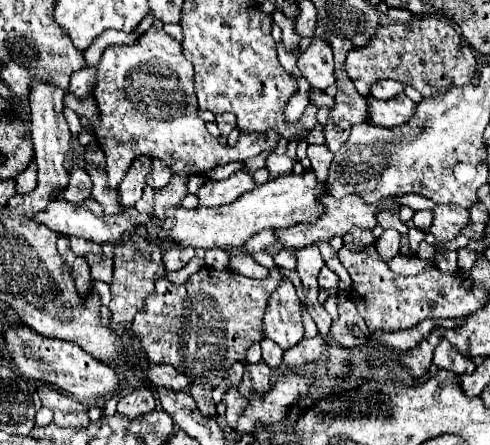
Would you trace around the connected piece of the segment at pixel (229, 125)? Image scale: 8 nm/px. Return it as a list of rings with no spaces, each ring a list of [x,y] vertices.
[[[232,113],[216,115],[216,125],[220,127],[220,131],[222,131],[222,135],[224,135],[224,137],[228,137],[228,133],[230,133],[232,129],[236,129],[236,127],[238,127],[236,117],[232,117]]]

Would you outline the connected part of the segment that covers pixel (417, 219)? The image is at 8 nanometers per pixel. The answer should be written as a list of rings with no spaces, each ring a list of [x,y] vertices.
[[[424,209],[424,211],[416,211],[412,219],[414,219],[414,225],[416,225],[418,229],[428,231],[430,225],[432,225],[432,221],[434,221],[434,215],[432,215],[430,209]]]

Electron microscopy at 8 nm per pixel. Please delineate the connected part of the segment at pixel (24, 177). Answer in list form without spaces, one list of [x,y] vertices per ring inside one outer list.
[[[34,159],[30,161],[30,165],[24,169],[24,173],[21,173],[15,178],[16,191],[20,195],[24,193],[30,193],[37,184],[37,164]]]

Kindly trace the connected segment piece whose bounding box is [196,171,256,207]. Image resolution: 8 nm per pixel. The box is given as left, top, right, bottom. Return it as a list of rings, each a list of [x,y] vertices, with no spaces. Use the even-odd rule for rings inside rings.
[[[236,171],[232,177],[224,181],[204,183],[196,195],[200,197],[200,205],[216,207],[216,205],[228,205],[236,201],[236,197],[252,191],[254,187],[256,183],[248,171]]]

